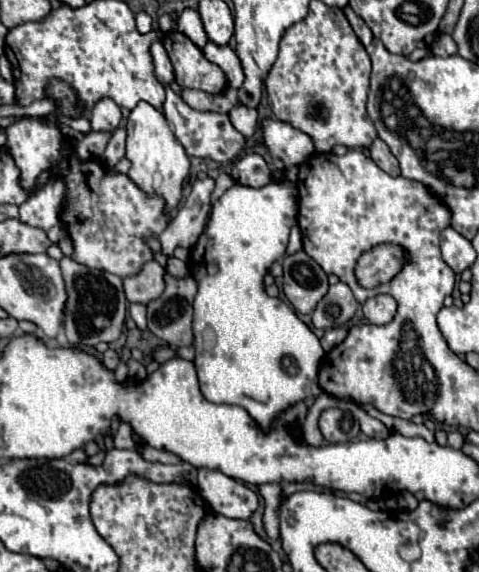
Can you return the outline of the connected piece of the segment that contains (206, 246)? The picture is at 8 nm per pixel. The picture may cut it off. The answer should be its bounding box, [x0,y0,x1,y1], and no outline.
[189,181,325,429]

